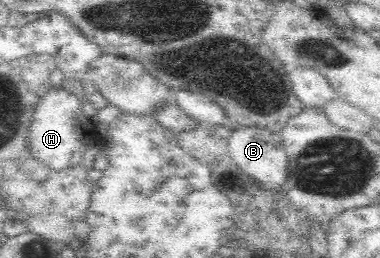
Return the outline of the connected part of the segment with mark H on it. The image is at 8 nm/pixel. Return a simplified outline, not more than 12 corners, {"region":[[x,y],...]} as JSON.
{"region":[[52,88],[28,134],[36,160],[56,170],[80,162],[76,96]]}

